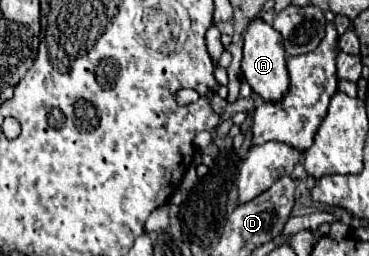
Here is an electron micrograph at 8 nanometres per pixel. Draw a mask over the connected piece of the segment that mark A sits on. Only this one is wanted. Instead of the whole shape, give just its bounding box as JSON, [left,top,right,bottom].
[241,17,287,99]

